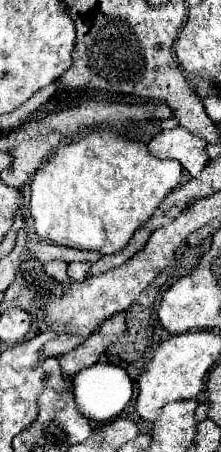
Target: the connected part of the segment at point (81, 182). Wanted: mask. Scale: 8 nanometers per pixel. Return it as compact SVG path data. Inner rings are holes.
M96 128L96 132L90 132L80 140L58 148L50 156L48 164L34 174L30 184L30 214L36 224L36 234L44 240L68 248L116 254L128 244L132 234L154 214L166 194L170 194L178 186L180 174L182 166L178 164L178 160L154 158L144 144L124 140L108 128Z

